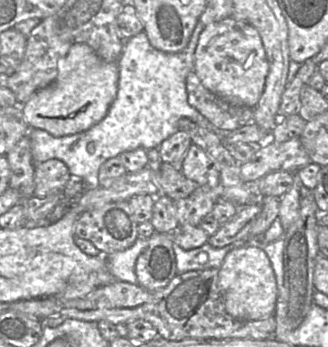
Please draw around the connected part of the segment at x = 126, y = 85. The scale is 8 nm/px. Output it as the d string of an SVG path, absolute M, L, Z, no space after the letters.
M199 18L187 46L177 53L163 52L153 47L144 29L126 40L118 59L117 95L107 115L88 130L73 135L55 137L40 128L30 128L29 137L35 168L36 163L59 159L68 166L73 177L85 181L87 188L98 187L99 169L106 160L137 148L157 148L179 130L178 121L182 117L192 119L223 140L229 131L216 127L188 103L186 79L194 70L194 53L203 26L205 25Z

